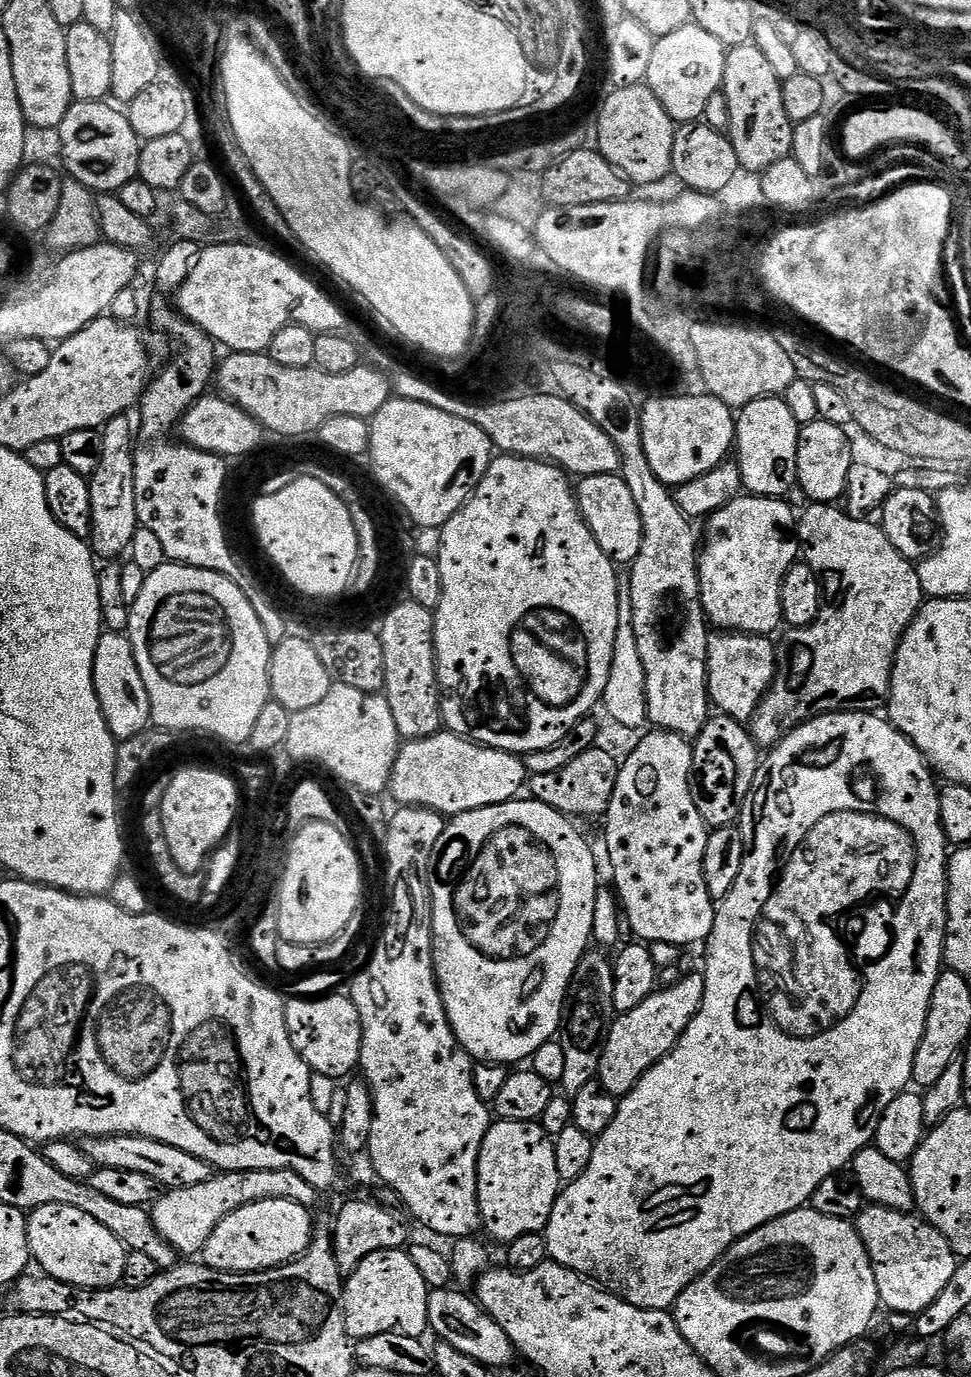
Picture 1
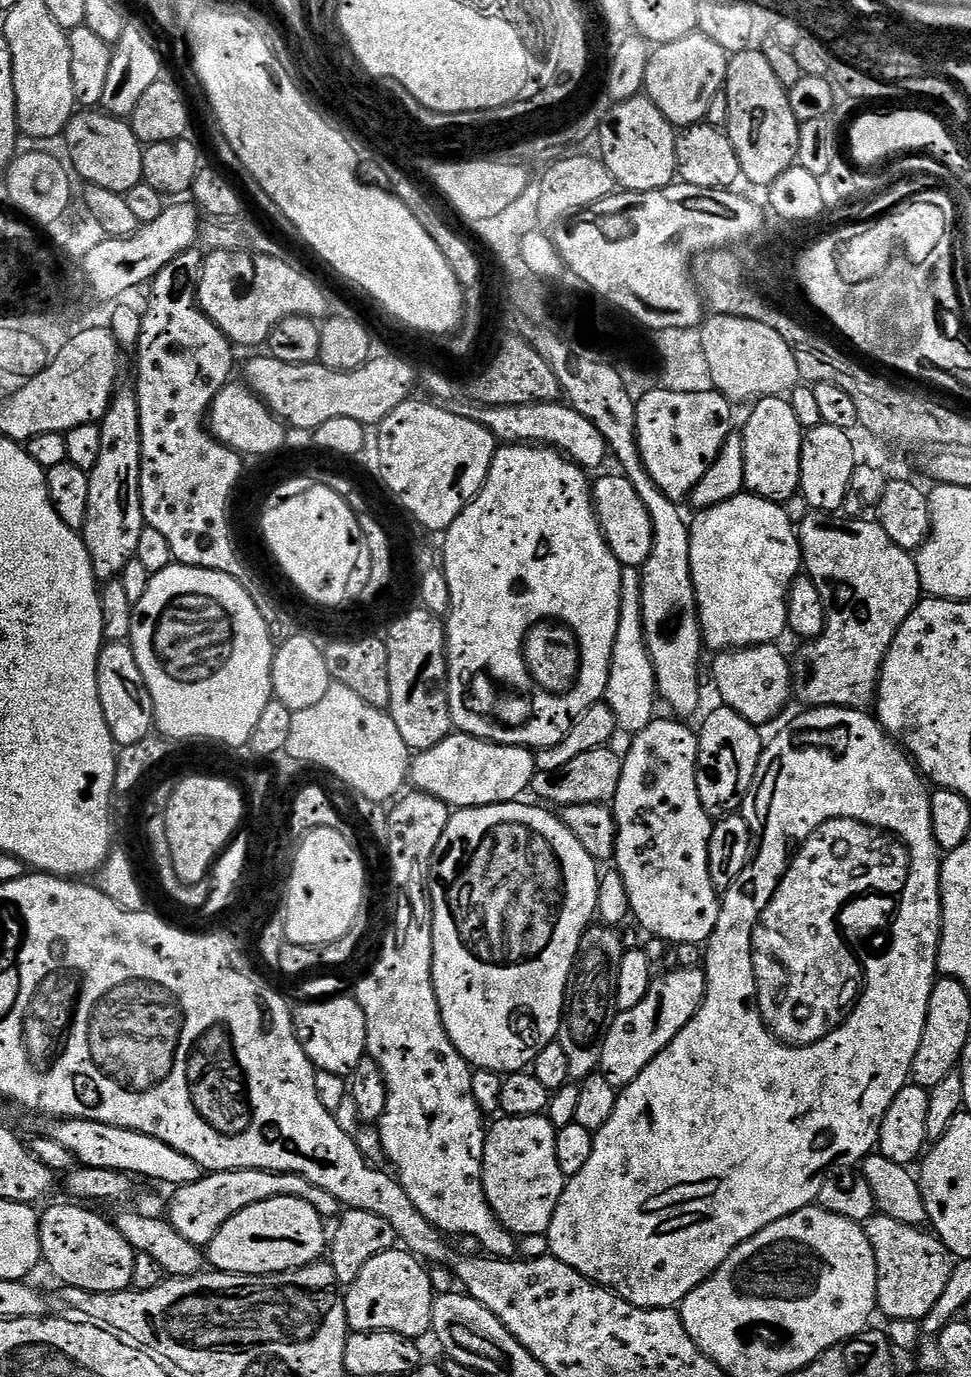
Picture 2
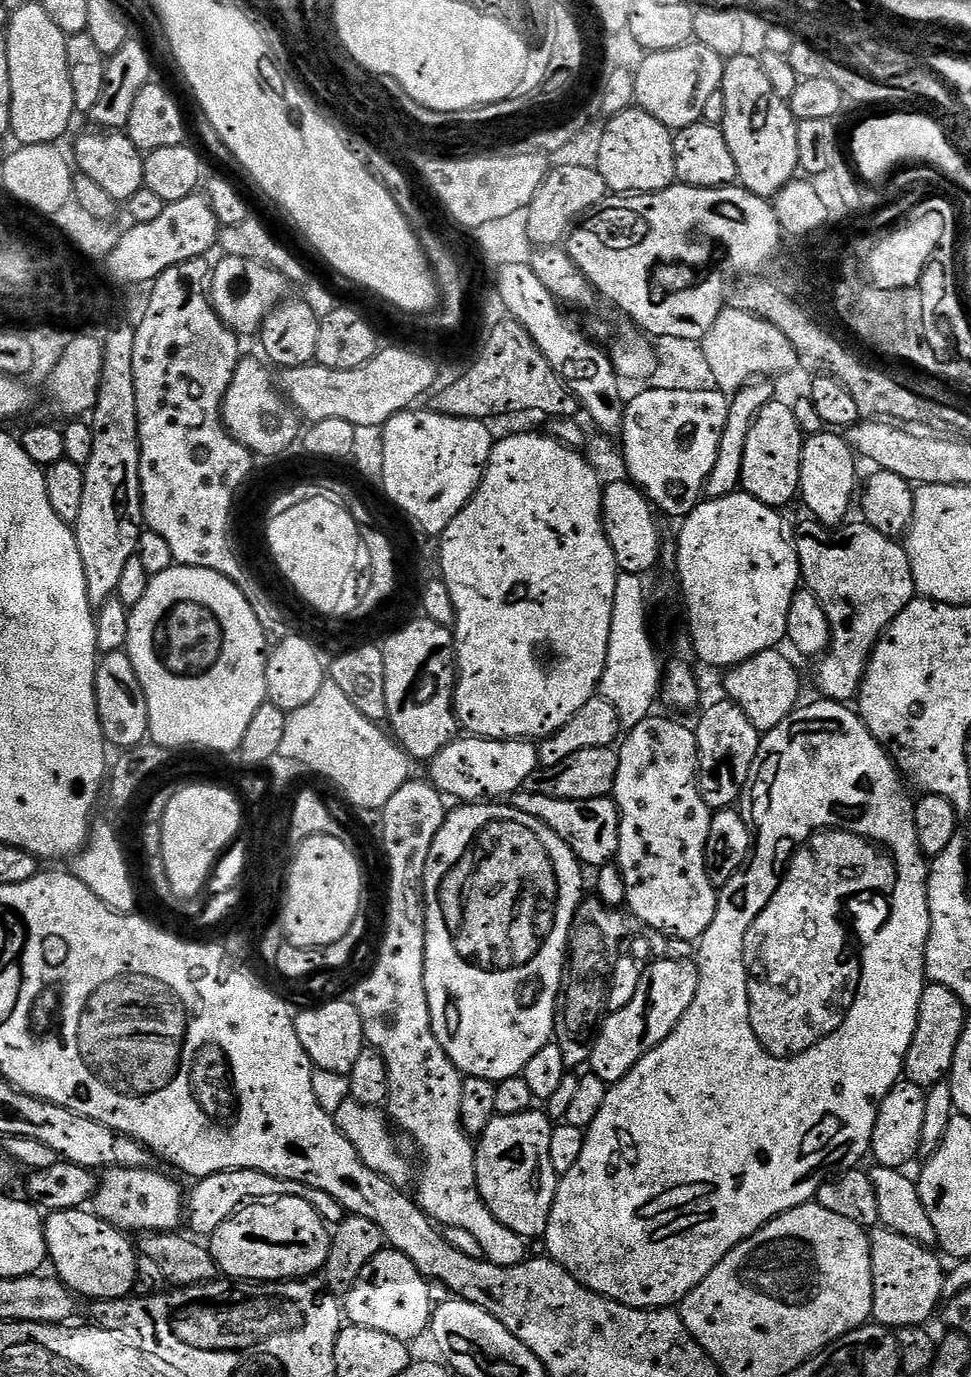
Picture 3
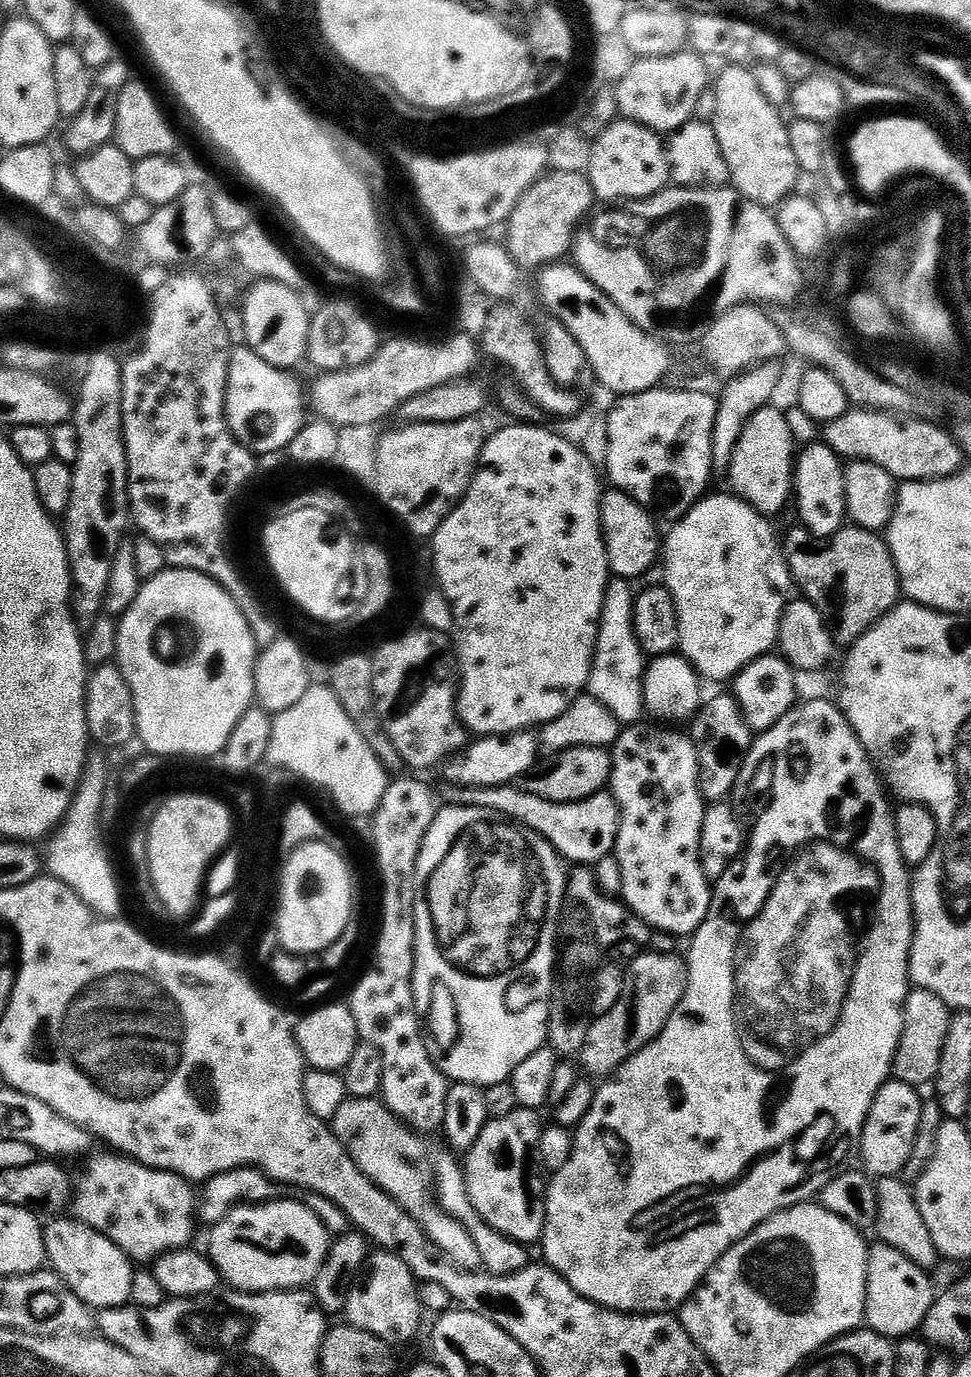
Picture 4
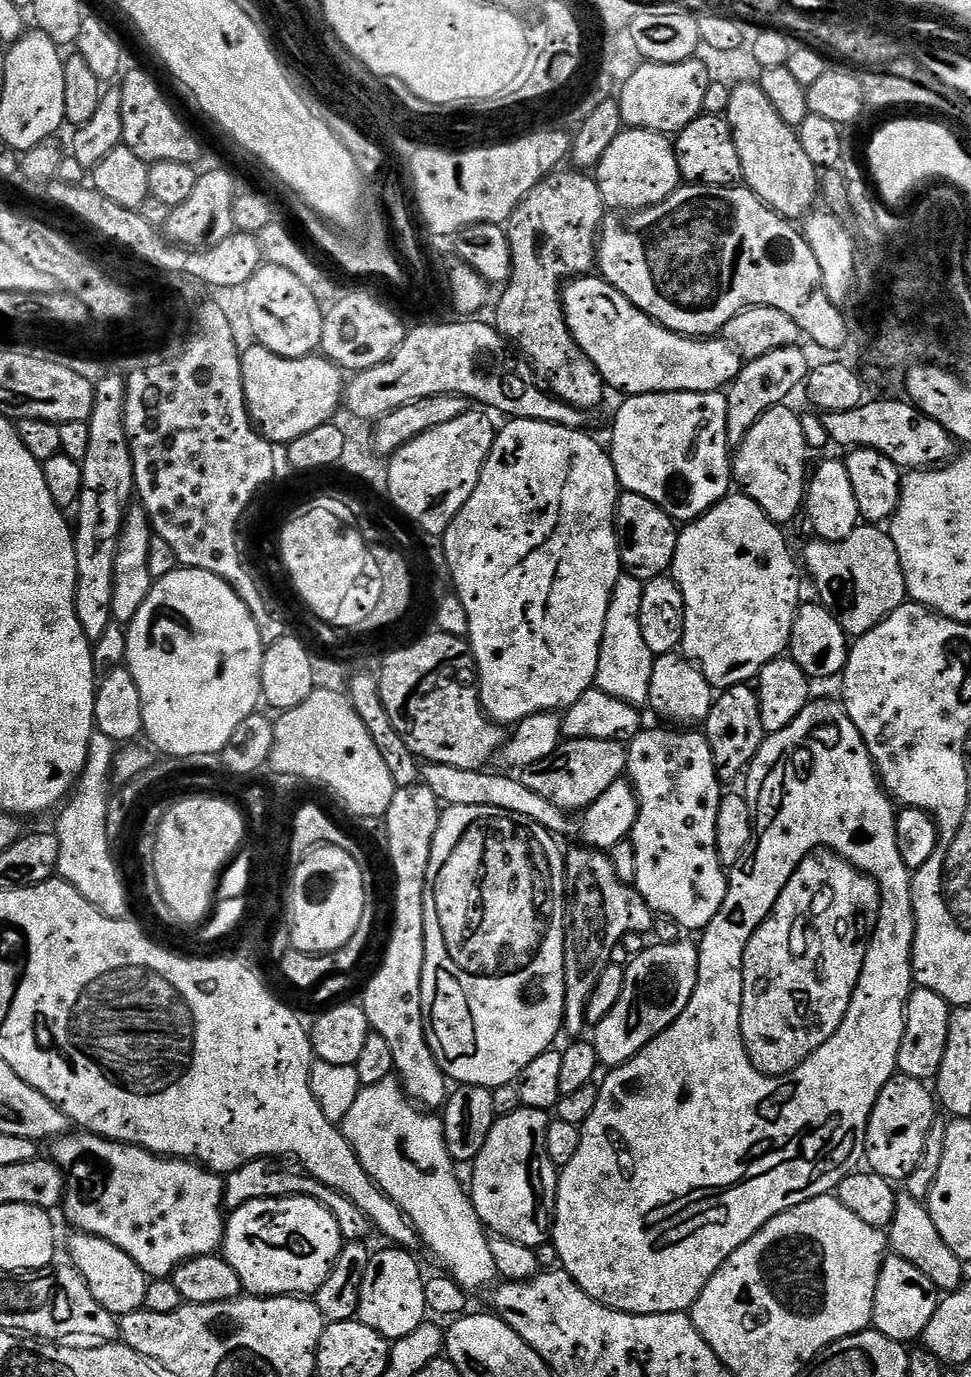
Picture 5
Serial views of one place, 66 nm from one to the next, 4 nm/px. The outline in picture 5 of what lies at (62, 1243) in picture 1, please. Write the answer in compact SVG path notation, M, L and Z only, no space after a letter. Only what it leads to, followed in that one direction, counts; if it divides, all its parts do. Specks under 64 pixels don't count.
M76 1232L68 1240L68 1256L72 1259L69 1260L71 1267L86 1282L90 1294L111 1316L119 1318L143 1309L150 1280L130 1254L118 1250L118 1246L106 1242L106 1238Z

